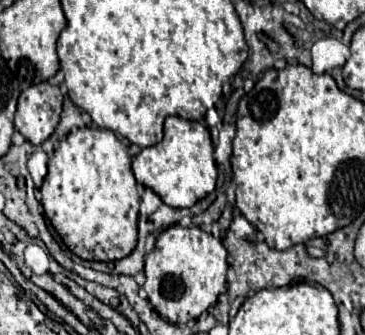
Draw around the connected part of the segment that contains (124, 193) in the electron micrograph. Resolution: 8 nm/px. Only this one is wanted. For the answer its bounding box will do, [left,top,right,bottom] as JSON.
[39,126,137,262]

